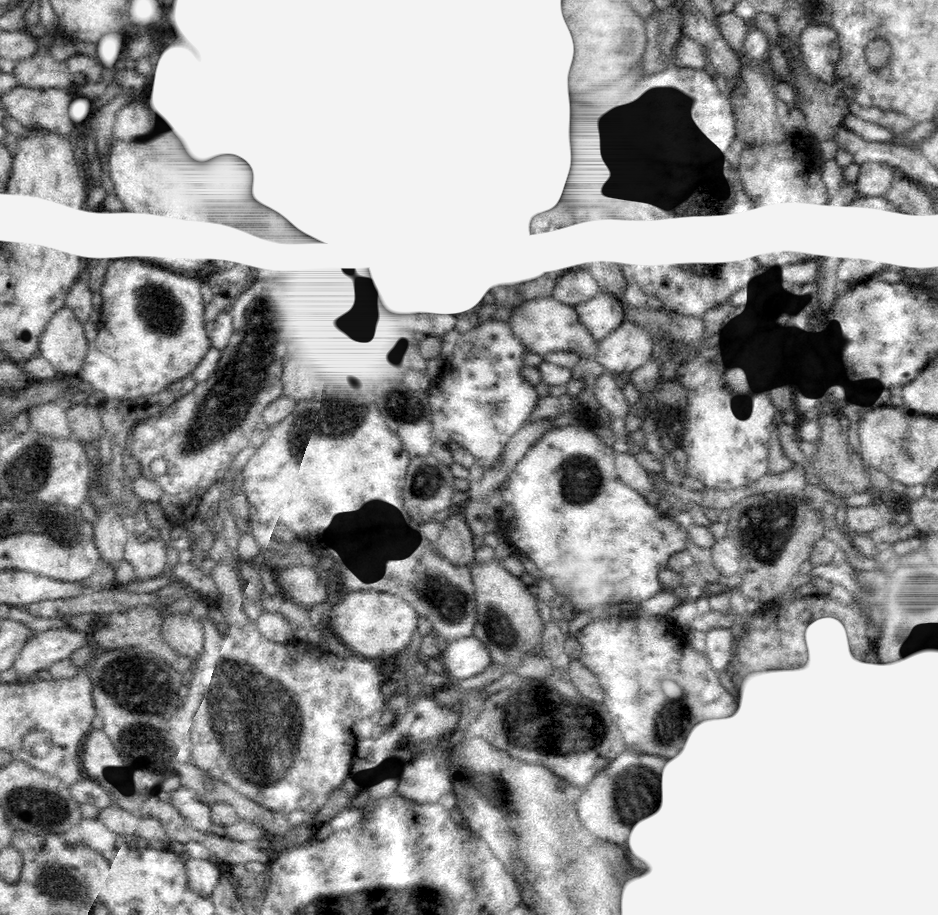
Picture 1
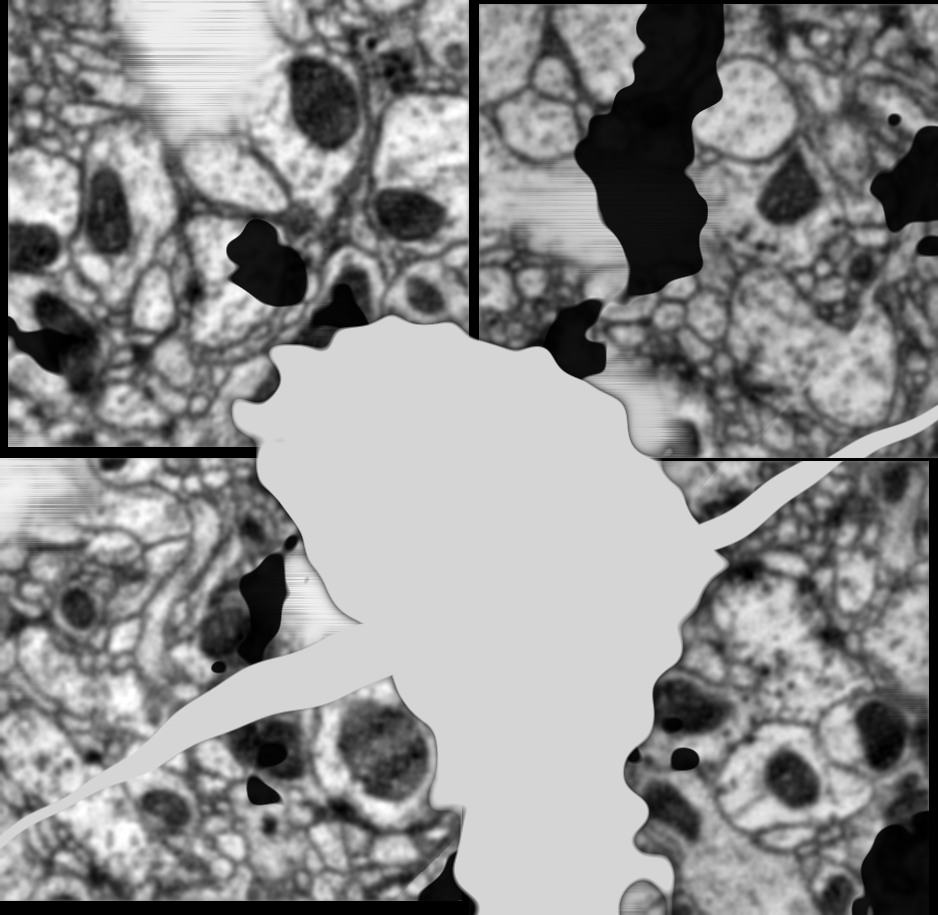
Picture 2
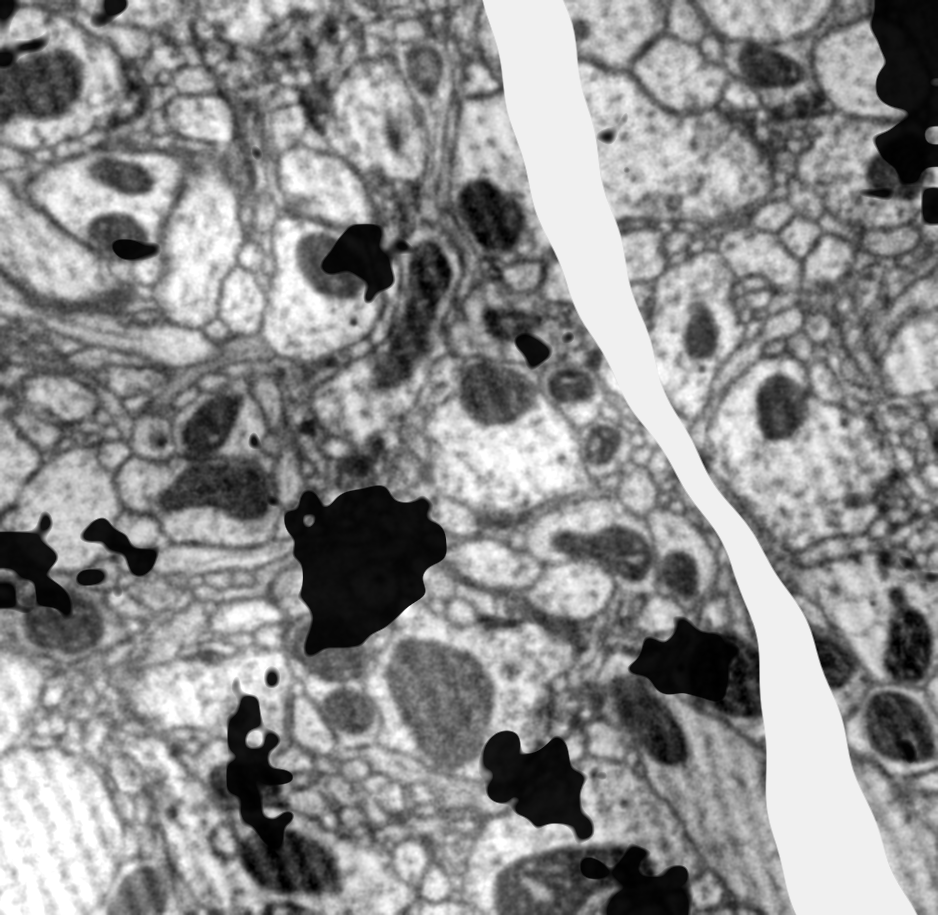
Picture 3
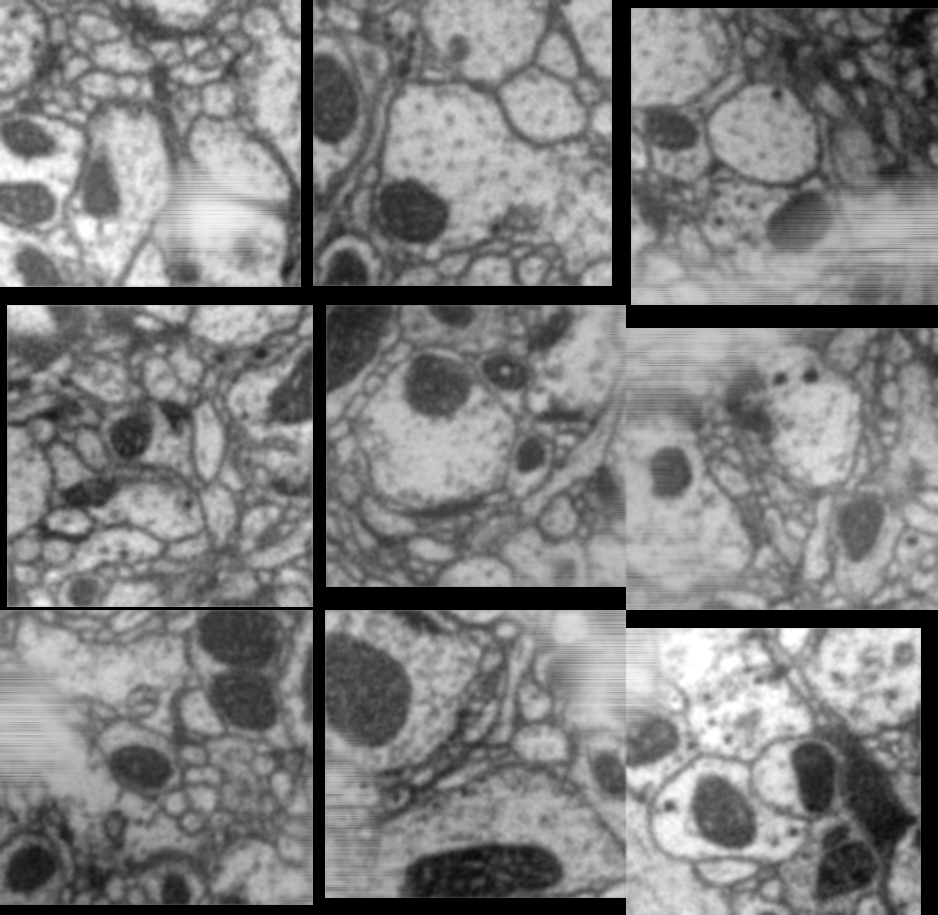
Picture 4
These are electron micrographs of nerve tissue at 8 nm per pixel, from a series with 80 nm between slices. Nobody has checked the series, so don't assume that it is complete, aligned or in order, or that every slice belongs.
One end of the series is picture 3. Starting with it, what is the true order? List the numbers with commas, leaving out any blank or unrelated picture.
3, 1, 4, 2

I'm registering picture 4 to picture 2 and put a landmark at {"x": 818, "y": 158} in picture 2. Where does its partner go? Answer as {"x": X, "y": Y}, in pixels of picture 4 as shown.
{"x": 833, "y": 186}

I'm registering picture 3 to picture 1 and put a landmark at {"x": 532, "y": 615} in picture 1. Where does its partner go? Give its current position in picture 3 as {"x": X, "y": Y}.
{"x": 717, "y": 568}

